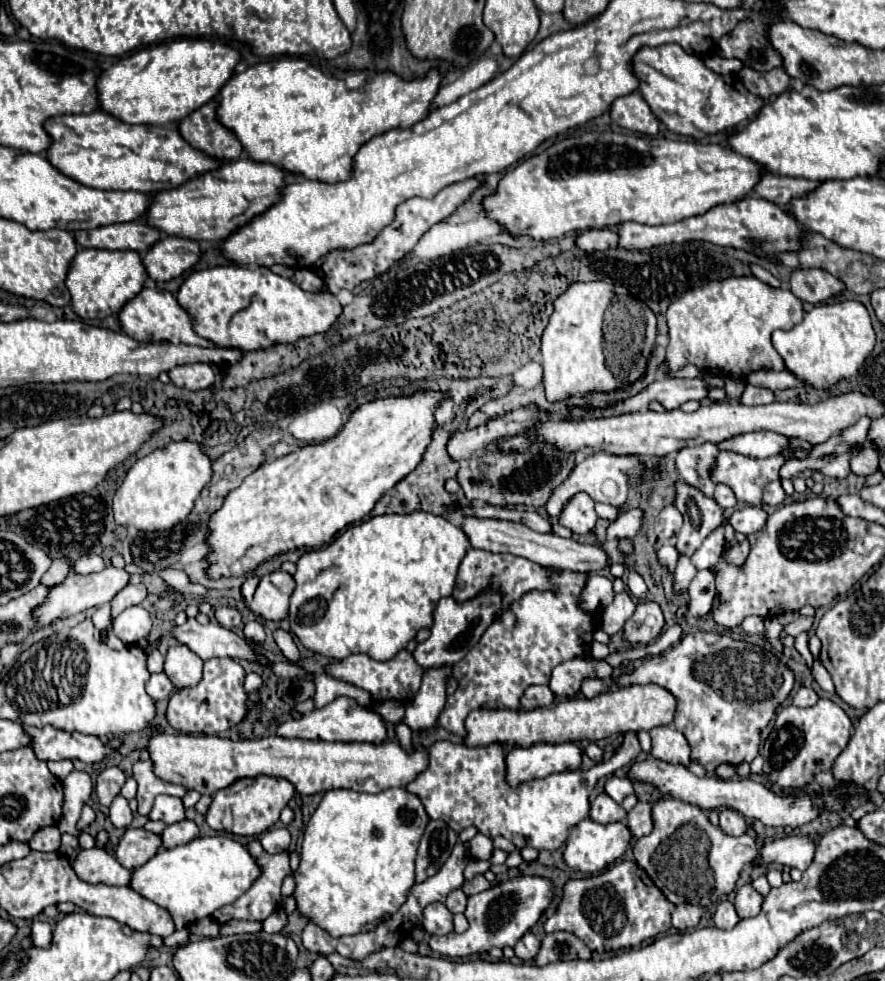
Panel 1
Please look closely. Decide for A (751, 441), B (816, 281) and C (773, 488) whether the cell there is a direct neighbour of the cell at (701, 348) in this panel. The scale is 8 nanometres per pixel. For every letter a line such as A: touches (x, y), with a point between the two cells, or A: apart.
A: apart
B: touches (796, 296)
C: apart

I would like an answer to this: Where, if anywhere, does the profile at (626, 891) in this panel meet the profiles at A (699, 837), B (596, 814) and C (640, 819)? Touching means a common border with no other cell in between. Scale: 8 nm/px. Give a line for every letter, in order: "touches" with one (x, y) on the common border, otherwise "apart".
A: touches (645, 872)
B: apart
C: apart

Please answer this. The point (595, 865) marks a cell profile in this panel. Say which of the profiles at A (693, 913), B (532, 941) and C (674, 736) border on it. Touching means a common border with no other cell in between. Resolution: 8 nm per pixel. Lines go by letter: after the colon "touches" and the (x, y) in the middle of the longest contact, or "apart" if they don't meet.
A: apart
B: apart
C: apart

